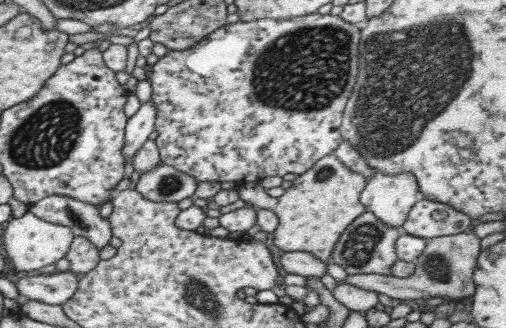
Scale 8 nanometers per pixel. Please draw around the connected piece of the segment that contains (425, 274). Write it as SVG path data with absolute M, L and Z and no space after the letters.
M470 231L426 239L423 252L413 262L413 274L410 274L407 278L383 276L381 274L352 274L346 275L343 283L377 294L384 294L395 301L409 301L416 298L425 300L433 296L440 296L445 300L470 297L476 289L472 281L472 270L480 253L479 240L480 238Z

